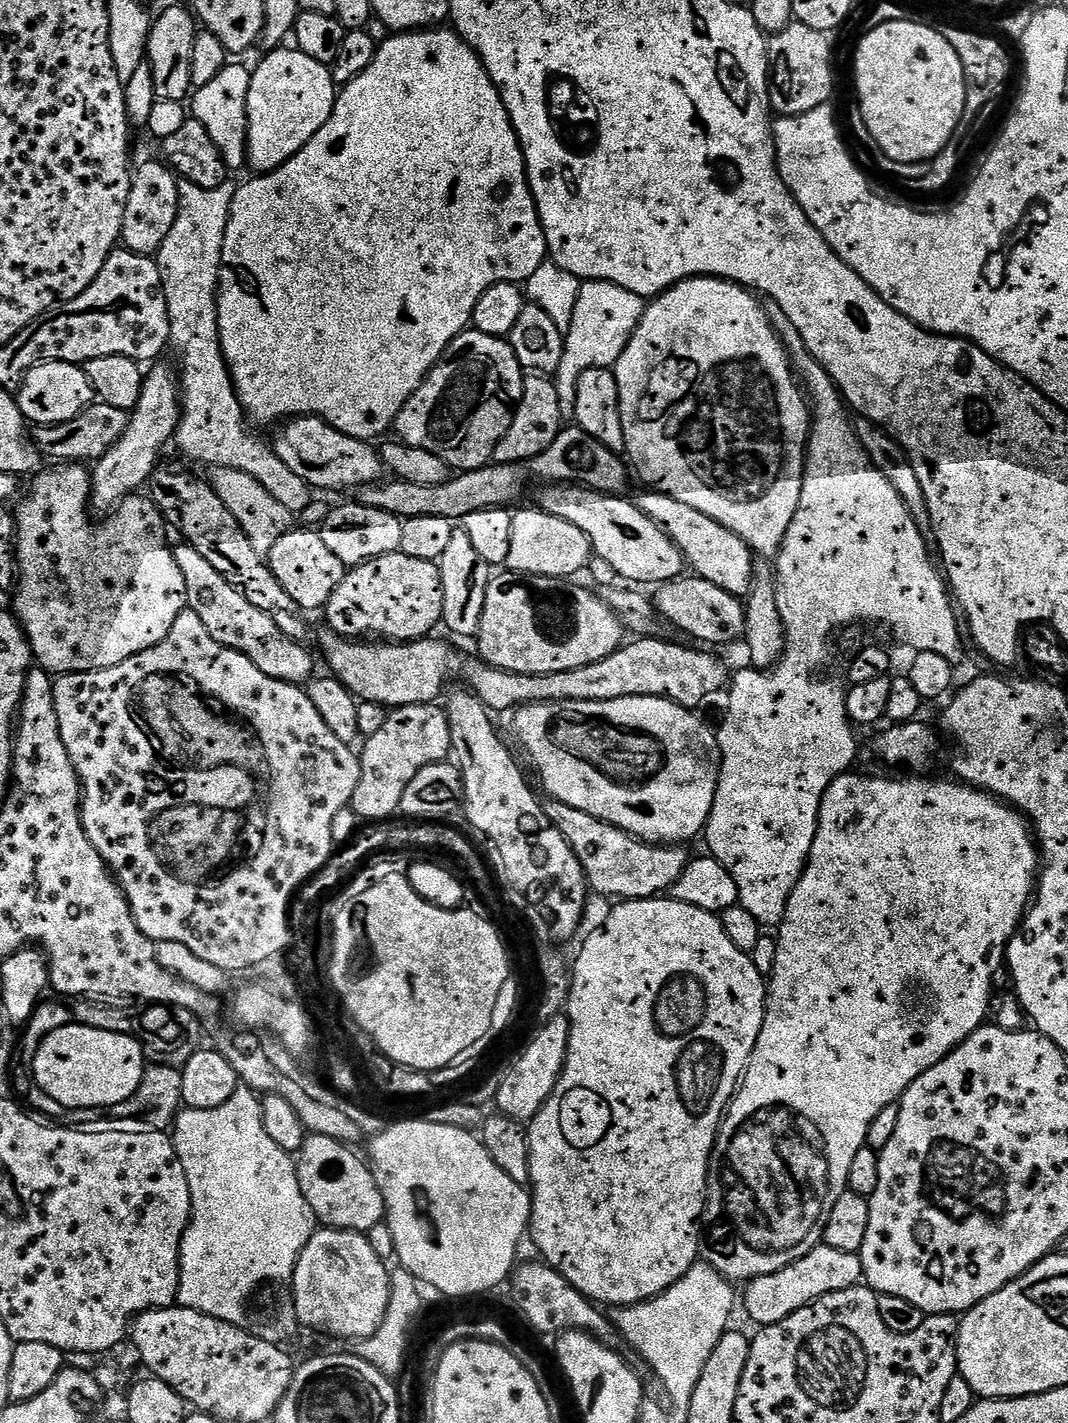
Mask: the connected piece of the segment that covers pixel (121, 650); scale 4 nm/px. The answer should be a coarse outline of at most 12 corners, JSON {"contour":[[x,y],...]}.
{"contour":[[92,473],[14,508],[14,615],[61,677],[170,634],[186,578],[160,507],[95,528]]}

